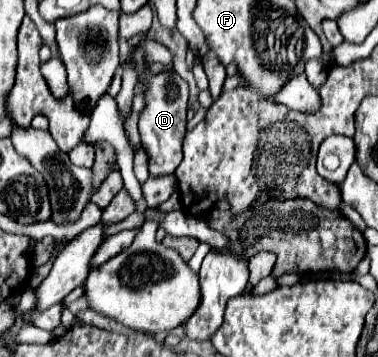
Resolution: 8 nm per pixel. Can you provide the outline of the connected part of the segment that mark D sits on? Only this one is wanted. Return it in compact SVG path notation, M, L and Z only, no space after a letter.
M143 71L143 77L149 83L145 93L145 109L139 117L139 133L141 145L149 159L149 173L151 177L159 175L173 175L179 161L181 161L181 143L185 137L185 113L187 113L187 83L177 73L161 73L151 75L151 71Z

